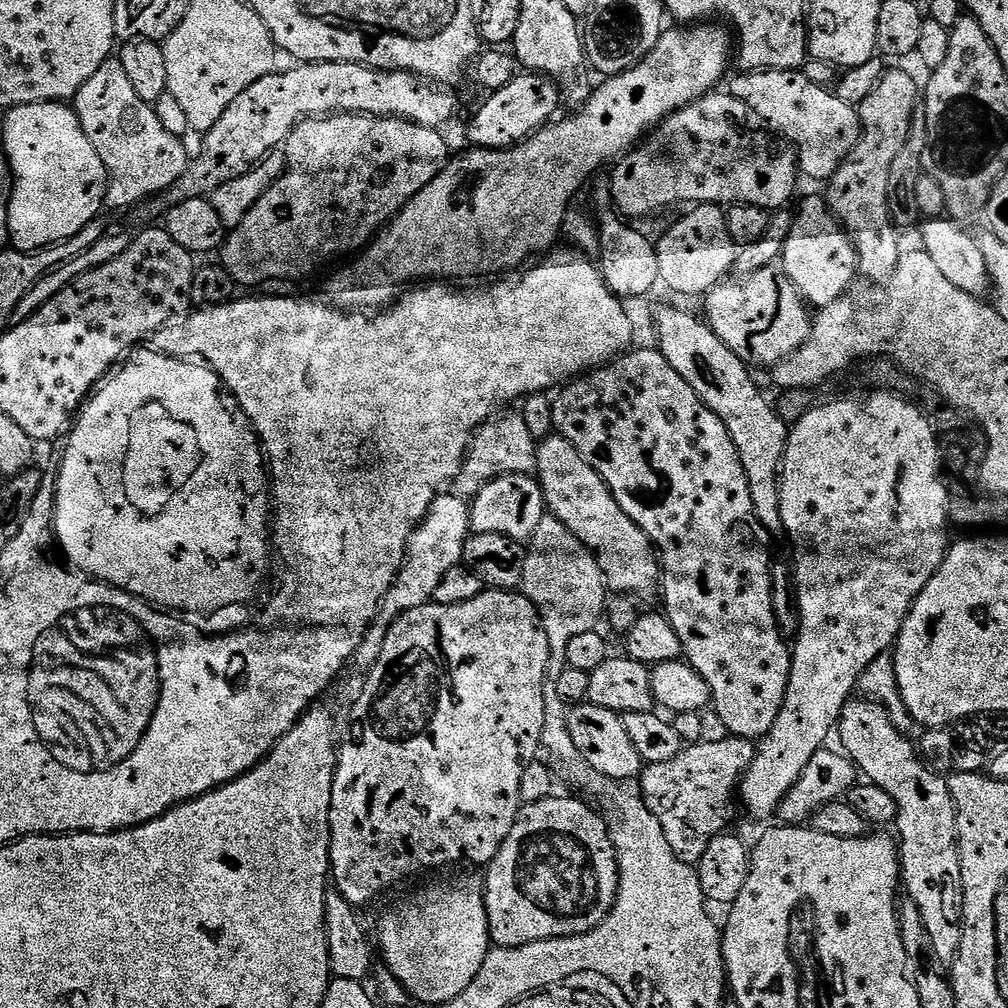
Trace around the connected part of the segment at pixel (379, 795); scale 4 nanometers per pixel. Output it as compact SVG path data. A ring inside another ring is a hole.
M485 590L478 598L454 606L442 606L435 602L410 610L390 626L386 642L382 642L382 654L378 662L364 678L364 689L351 705L352 729L348 741L339 745L336 753L336 777L332 783L330 802L330 880L335 891L343 894L353 906L368 904L387 888L403 882L407 876L428 872L431 868L444 868L447 864L481 864L487 866L498 854L506 834L514 830L514 822L520 816L520 787L522 770L537 759L542 748L542 727L524 728L524 708L544 707L544 675L550 670L552 651L540 612L519 591L502 592Z

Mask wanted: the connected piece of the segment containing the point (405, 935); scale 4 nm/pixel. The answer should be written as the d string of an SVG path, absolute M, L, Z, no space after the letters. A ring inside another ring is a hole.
M479 879L456 880L453 884L436 884L433 888L428 888L425 892L418 893L413 898L412 904L404 904L401 908L396 908L393 912L386 913L380 920L380 948L378 944L378 952L379 955L380 952L384 955L383 963L392 971L394 978L408 991L409 997L413 1001L421 1000L424 1004L447 1006L454 998L458 998L458 994L462 994L462 990L466 990L466 986L470 986L470 982L474 982L478 970L482 970L482 962L487 958L491 944L492 939L490 938L490 930L488 929L486 902L484 901L484 886Z

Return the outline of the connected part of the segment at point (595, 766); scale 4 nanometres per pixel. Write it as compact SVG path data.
M585 702L571 705L567 709L566 719L570 738L591 771L613 782L635 781L644 771L645 762L638 754L634 742L630 742L630 738L626 735L626 726L622 726L621 713L606 710L606 706L594 706Z

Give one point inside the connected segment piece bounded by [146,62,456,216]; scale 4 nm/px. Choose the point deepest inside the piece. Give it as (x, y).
(258, 122)

